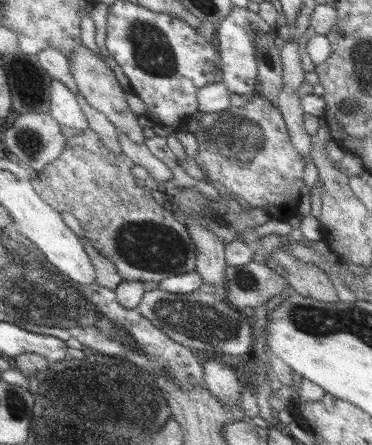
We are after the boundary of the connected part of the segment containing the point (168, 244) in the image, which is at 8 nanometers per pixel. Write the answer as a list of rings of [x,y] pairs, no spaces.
[[[89,128],[84,133],[66,137],[60,156],[50,161],[40,172],[45,180],[30,179],[32,190],[58,213],[69,213],[80,224],[83,237],[107,260],[110,260],[118,275],[125,281],[160,281],[170,275],[180,275],[195,269],[195,249],[184,224],[158,205],[150,194],[151,190],[139,187],[130,174],[133,167],[124,155],[108,153],[108,149],[98,141],[98,135]]]

